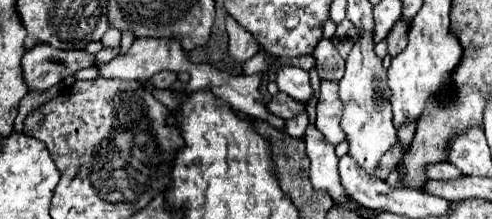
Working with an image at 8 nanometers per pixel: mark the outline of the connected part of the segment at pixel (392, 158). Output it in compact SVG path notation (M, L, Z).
M396 140L396 146L388 150L388 154L380 162L380 180L386 180L390 170L394 170L400 164L400 160L402 160L402 142Z

